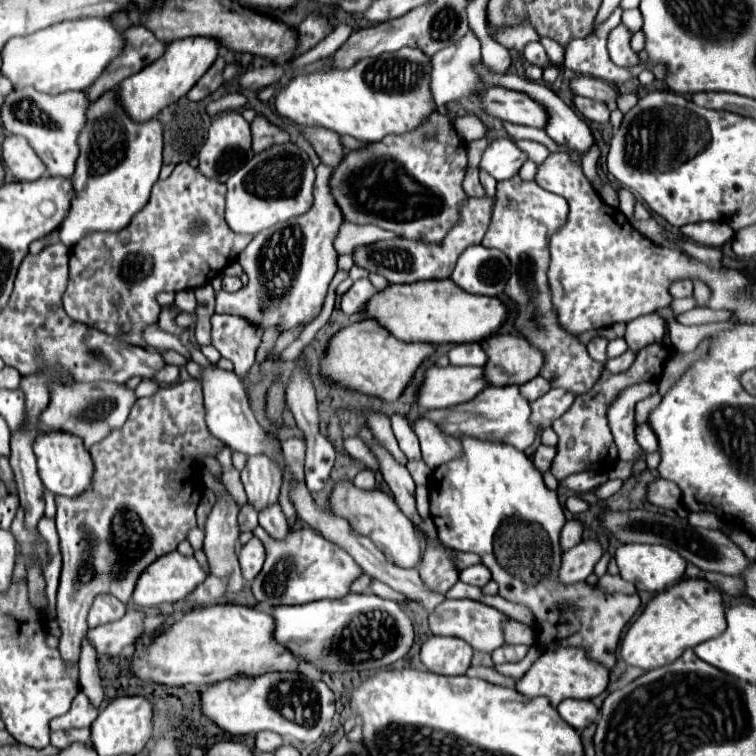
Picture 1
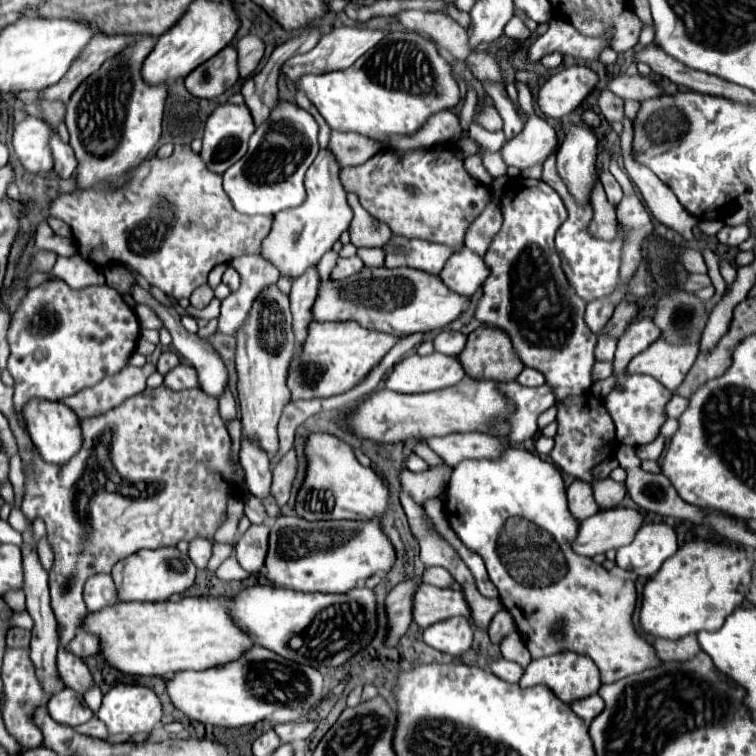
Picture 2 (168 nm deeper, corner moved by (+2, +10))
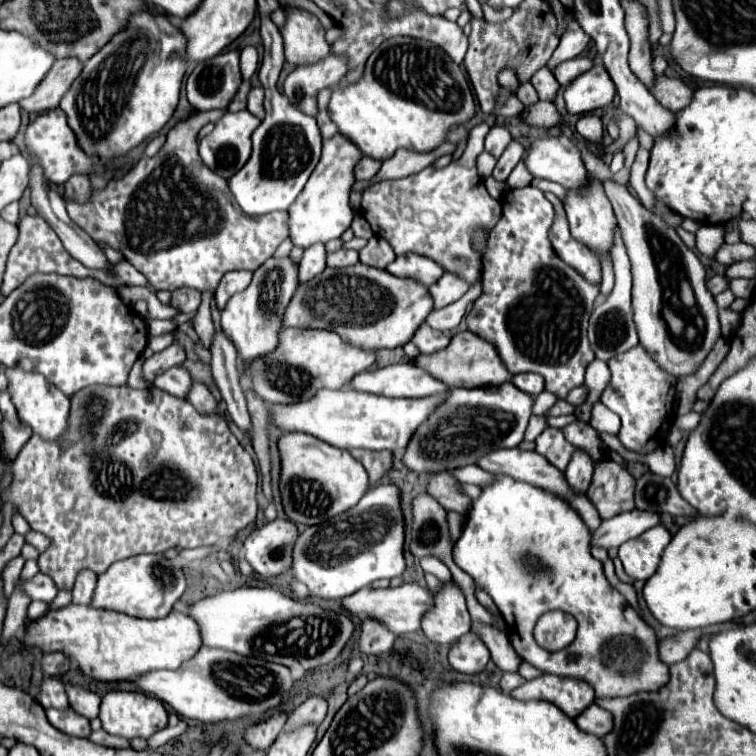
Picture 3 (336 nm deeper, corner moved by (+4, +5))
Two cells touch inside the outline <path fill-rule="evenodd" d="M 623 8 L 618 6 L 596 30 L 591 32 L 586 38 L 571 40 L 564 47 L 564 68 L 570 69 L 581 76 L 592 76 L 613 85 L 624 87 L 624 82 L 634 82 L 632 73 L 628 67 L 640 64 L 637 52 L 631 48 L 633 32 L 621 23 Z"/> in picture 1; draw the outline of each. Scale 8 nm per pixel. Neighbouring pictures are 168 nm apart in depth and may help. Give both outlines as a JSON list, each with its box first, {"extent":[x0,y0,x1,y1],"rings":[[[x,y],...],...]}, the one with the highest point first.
[{"extent":[564,6,634,87],"rings":[[[618,6],[596,30],[586,38],[571,40],[564,47],[564,68],[581,76],[592,76],[613,85],[624,87],[624,82],[634,82],[627,67],[616,66],[610,59],[607,41],[612,29],[621,24],[623,8]]]},{"extent":[607,24,640,67],"rings":[[[618,24],[608,36],[607,49],[610,59],[616,66],[631,67],[640,64],[637,52],[631,48],[633,32],[624,24]]]}]

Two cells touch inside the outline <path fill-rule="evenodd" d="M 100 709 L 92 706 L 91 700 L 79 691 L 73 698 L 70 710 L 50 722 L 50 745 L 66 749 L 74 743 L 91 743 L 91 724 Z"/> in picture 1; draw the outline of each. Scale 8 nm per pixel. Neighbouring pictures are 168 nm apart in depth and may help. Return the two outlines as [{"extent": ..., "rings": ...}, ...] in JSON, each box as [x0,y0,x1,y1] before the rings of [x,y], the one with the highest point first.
[{"extent":[49,691,100,731],"rings":[[[79,691],[72,700],[70,710],[67,710],[64,715],[52,719],[49,726],[51,731],[91,729],[91,724],[96,720],[99,711],[100,709],[94,708],[91,700],[82,691]]]},{"extent":[50,729,91,749],"rings":[[[71,729],[64,731],[51,731],[50,745],[66,749],[74,743],[87,744],[91,743],[91,729]]]}]

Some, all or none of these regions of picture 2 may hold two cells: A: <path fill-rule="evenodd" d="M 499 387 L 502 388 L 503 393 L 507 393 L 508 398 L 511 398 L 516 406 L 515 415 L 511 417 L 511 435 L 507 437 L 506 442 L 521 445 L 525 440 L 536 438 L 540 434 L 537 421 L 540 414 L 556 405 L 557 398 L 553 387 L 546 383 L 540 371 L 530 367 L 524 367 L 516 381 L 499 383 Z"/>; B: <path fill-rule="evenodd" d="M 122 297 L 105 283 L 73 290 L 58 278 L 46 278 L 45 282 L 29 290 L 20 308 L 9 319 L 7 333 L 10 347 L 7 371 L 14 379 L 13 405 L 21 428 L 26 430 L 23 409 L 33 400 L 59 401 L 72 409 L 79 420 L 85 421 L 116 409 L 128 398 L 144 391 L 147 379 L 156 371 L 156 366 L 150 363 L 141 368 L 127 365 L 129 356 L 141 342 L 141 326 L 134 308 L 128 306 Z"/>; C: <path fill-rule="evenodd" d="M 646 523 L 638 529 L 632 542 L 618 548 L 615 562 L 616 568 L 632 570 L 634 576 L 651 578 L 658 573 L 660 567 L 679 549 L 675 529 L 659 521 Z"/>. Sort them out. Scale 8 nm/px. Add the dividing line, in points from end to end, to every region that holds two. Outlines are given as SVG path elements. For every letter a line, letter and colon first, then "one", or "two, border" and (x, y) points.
A: two, border (516, 381), (526, 386), (537, 386), (545, 383)
B: two, border (126, 366), (113, 374), (106, 374), (95, 383), (58, 400)
C: one

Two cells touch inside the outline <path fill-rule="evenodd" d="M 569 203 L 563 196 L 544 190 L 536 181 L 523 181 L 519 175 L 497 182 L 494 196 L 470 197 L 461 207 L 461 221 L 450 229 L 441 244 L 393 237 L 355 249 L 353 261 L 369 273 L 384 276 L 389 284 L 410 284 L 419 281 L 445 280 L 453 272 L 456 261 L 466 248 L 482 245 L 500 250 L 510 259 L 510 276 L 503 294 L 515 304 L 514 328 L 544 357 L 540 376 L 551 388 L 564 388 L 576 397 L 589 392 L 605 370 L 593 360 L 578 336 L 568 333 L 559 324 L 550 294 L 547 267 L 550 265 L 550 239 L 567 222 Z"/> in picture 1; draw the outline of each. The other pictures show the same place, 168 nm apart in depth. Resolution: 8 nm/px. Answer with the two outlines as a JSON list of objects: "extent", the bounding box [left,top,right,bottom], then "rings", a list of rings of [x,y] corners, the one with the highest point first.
[{"extent":[481,175,605,397],"rings":[[[519,175],[497,182],[497,199],[491,213],[490,226],[481,245],[500,250],[510,259],[510,276],[503,294],[515,304],[514,328],[544,357],[540,376],[551,388],[564,388],[576,397],[589,392],[605,370],[605,365],[593,360],[578,336],[568,333],[559,324],[558,314],[550,294],[547,267],[550,265],[550,239],[567,222],[569,203],[563,196],[544,190],[536,181],[523,181]]]},{"extent":[353,195,497,284],"rings":[[[497,195],[470,197],[461,207],[461,221],[450,229],[441,244],[428,244],[421,240],[393,237],[355,249],[353,261],[369,273],[384,276],[389,284],[410,284],[419,281],[445,280],[453,272],[456,261],[466,248],[481,245],[482,239],[490,226],[491,213],[495,206]]]}]

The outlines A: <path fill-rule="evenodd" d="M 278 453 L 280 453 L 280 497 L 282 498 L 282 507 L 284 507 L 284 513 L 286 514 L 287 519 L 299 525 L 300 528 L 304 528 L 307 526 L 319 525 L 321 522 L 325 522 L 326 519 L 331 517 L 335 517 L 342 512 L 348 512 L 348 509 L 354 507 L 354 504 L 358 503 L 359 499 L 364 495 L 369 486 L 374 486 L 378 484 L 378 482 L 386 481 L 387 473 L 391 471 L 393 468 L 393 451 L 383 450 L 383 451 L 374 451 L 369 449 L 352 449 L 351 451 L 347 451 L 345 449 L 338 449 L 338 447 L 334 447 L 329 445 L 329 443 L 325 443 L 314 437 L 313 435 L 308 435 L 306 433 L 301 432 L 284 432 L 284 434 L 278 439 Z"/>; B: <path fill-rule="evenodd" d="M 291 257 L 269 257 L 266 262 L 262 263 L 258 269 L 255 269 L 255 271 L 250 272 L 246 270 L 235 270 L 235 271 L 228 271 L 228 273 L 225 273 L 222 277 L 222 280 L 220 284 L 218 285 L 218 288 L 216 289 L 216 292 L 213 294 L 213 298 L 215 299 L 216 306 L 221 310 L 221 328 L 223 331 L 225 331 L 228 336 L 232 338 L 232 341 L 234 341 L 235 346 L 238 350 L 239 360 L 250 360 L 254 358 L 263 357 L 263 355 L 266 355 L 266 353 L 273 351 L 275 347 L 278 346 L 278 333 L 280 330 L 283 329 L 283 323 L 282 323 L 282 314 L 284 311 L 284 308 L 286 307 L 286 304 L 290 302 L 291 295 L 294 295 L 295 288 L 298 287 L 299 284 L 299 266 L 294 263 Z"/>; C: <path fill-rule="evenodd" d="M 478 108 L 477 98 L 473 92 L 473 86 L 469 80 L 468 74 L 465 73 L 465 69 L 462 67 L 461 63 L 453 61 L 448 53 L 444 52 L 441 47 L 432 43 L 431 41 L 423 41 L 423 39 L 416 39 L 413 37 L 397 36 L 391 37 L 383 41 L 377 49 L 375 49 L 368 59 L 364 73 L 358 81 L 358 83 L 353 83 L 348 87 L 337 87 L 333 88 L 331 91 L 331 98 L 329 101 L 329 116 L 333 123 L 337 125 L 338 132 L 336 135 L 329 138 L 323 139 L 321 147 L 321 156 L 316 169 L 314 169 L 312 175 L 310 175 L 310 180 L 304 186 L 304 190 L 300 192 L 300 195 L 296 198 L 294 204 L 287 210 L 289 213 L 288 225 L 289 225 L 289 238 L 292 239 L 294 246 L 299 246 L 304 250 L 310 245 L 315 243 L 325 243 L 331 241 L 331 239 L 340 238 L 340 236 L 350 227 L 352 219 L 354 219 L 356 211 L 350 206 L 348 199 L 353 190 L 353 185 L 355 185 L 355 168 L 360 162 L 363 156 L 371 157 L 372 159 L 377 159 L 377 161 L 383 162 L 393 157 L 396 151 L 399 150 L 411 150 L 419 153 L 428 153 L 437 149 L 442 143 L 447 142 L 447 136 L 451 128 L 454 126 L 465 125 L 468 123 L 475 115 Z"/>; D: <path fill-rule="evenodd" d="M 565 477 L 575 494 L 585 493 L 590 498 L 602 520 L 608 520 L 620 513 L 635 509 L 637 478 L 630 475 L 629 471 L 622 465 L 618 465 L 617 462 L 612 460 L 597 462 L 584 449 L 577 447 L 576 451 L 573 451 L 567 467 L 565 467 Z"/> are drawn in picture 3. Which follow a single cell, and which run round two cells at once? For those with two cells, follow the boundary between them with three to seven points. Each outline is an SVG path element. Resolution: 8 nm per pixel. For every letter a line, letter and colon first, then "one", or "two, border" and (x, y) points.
A: two, border (349, 451), (365, 470), (369, 485)
B: two, border (253, 272), (247, 285), (238, 292), (235, 292), (225, 302), (222, 310)
C: two, border (338, 132), (349, 138), (363, 155)
D: two, border (596, 461), (589, 487), (585, 494)

